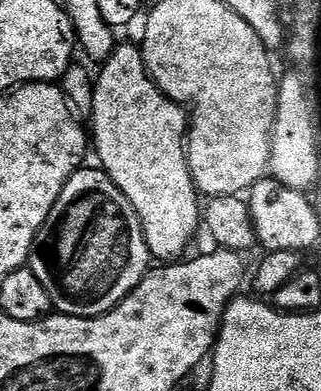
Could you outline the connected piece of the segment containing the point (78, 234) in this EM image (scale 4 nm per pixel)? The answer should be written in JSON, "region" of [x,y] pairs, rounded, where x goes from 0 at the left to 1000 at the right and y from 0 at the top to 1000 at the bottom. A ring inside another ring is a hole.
{"region":[[[255,430],[184,491],[171,532],[103,616],[87,678],[146,737],[174,801],[293,813],[355,793],[452,714],[470,652],[408,512],[371,491],[324,435]]]}

